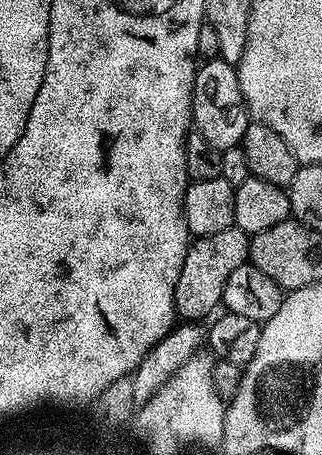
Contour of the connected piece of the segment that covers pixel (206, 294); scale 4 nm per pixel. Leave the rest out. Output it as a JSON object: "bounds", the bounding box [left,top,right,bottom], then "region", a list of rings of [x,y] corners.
{"bounds":[175,226,251,322],"region":[[[234,226],[217,234],[192,239],[188,243],[185,262],[181,266],[175,287],[176,317],[183,322],[206,321],[216,311],[214,308],[218,309],[222,305],[225,282],[229,282],[237,266],[248,263],[250,255],[251,242],[247,233]]]}

